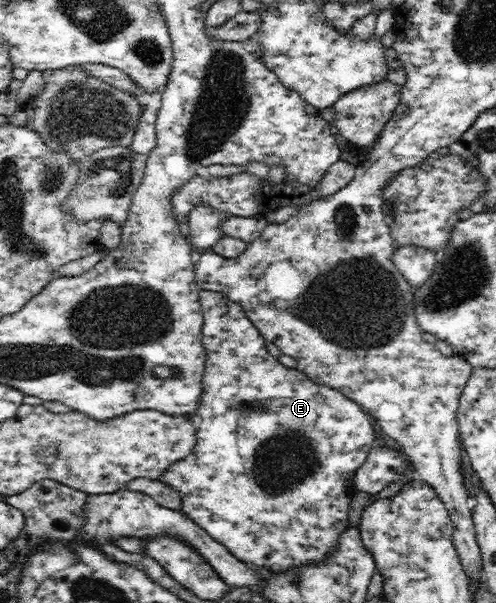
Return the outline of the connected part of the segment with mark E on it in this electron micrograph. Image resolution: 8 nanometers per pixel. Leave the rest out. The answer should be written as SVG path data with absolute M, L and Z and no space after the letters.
M201 290L199 301L203 310L201 331L207 358L205 359L201 399L197 410L196 444L186 458L173 462L159 480L178 489L180 497L182 497L181 511L240 561L260 570L274 571L274 573L323 562L335 552L339 546L340 536L350 527L348 504L350 504L352 491L348 487L348 482L353 480L356 470L366 462L368 453L374 444L374 428L368 421L366 412L358 403L328 385L314 383L304 371L299 371L296 367L285 367L278 358L272 357L266 349L264 337L247 318L242 305L232 302L225 294L212 290Z

